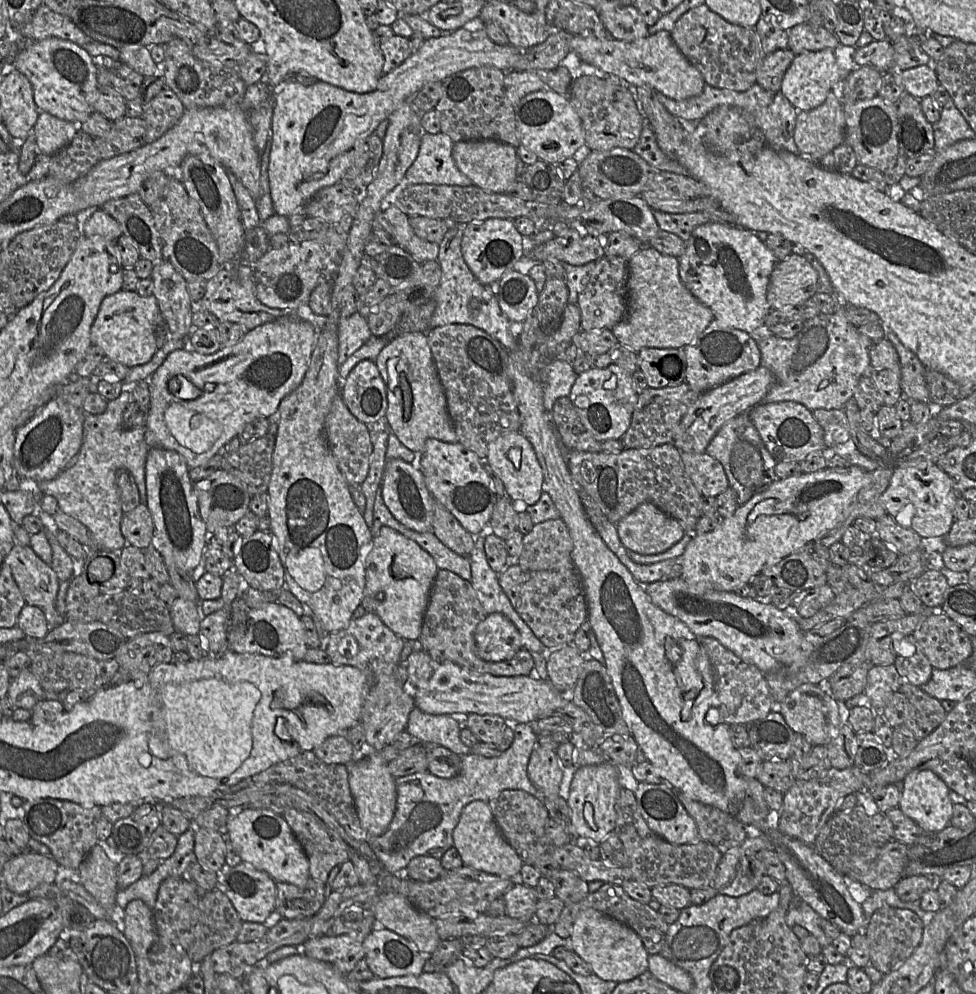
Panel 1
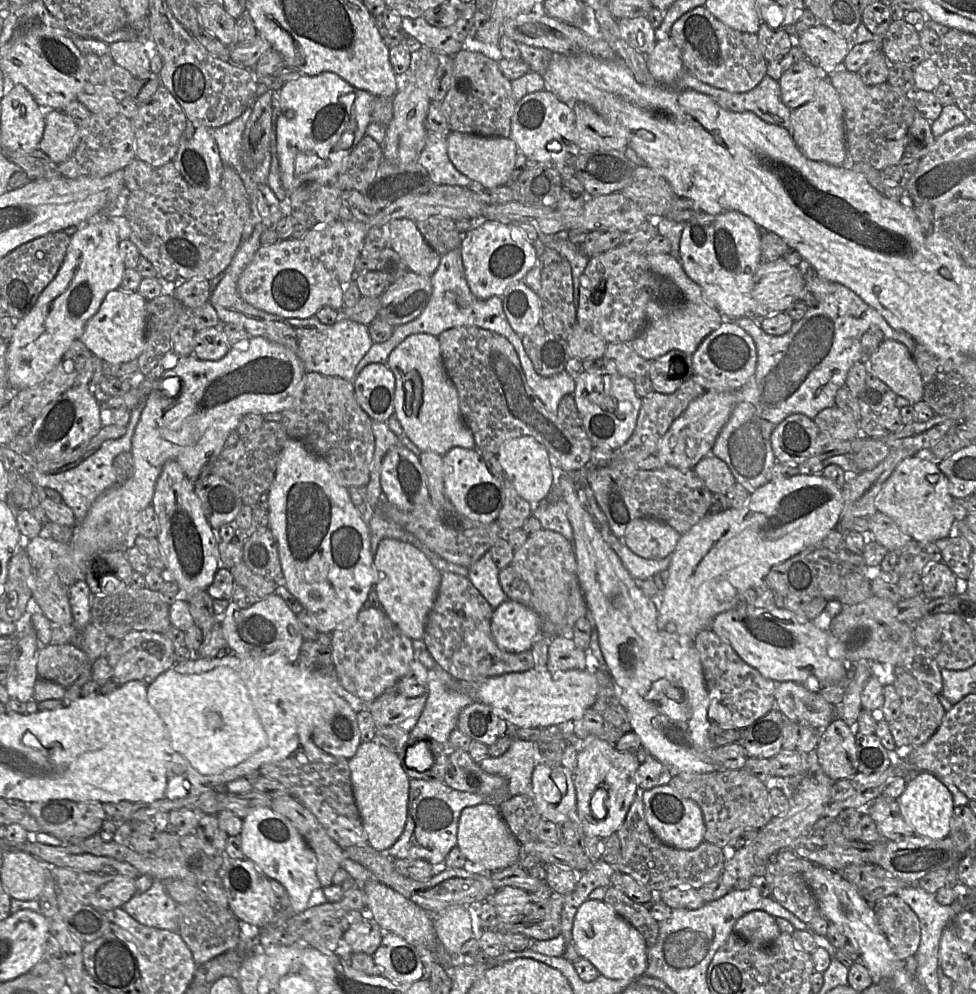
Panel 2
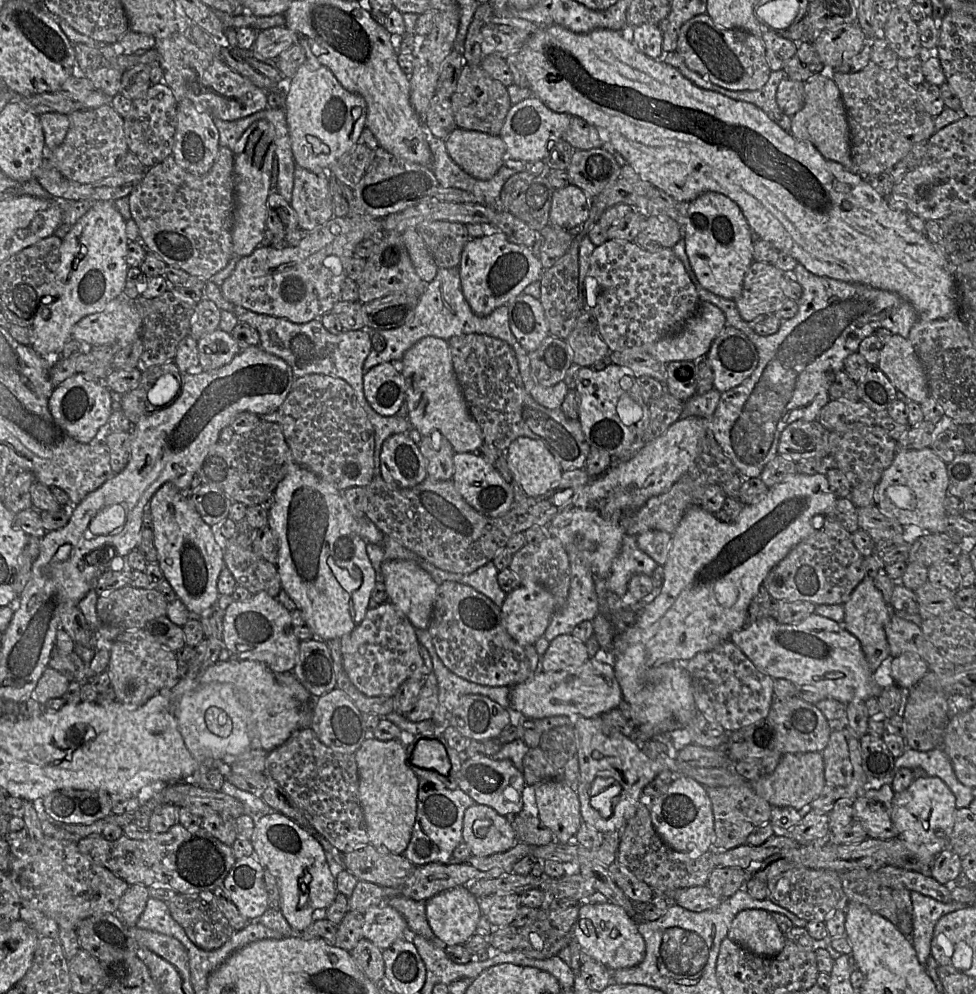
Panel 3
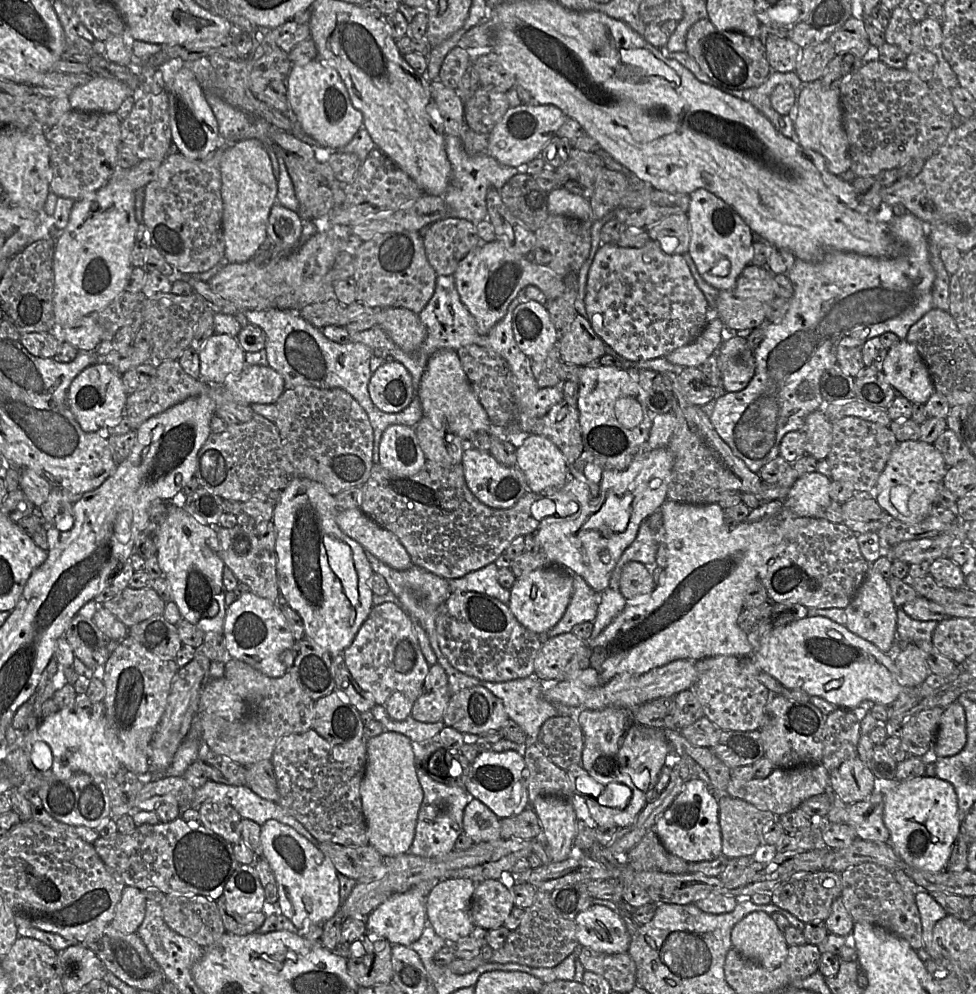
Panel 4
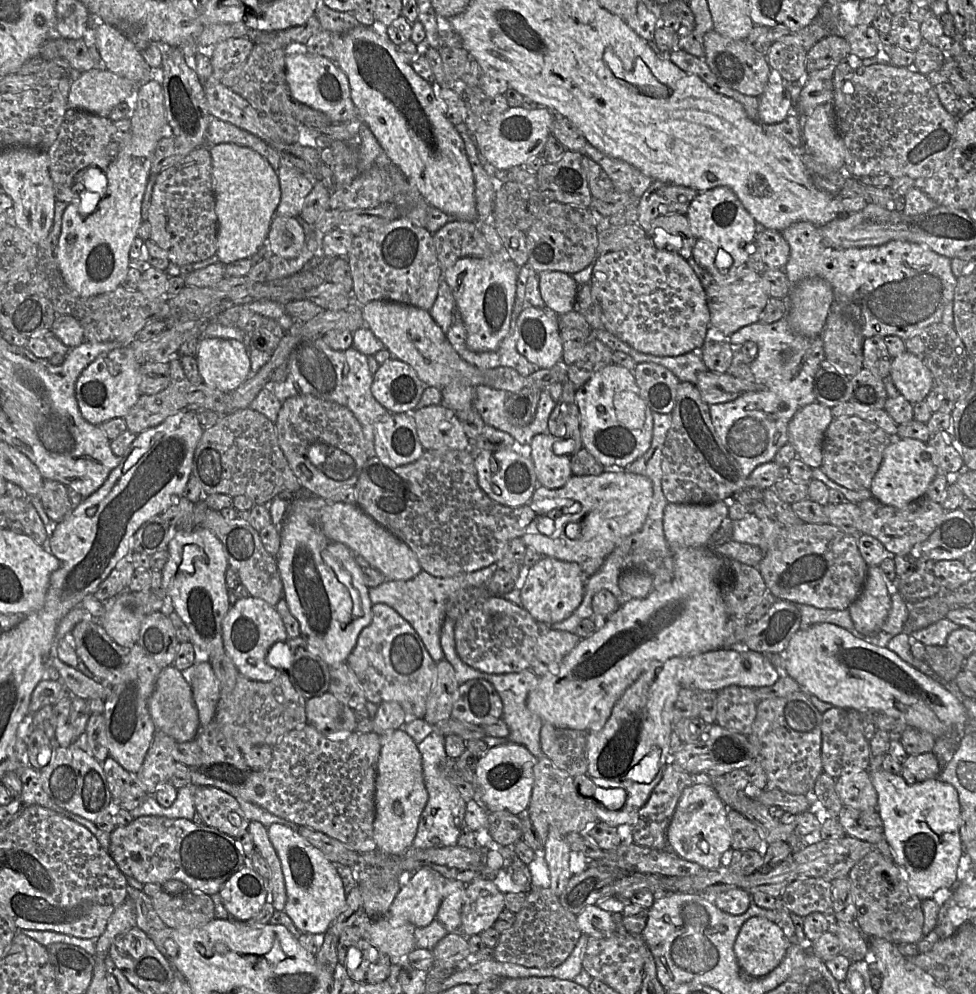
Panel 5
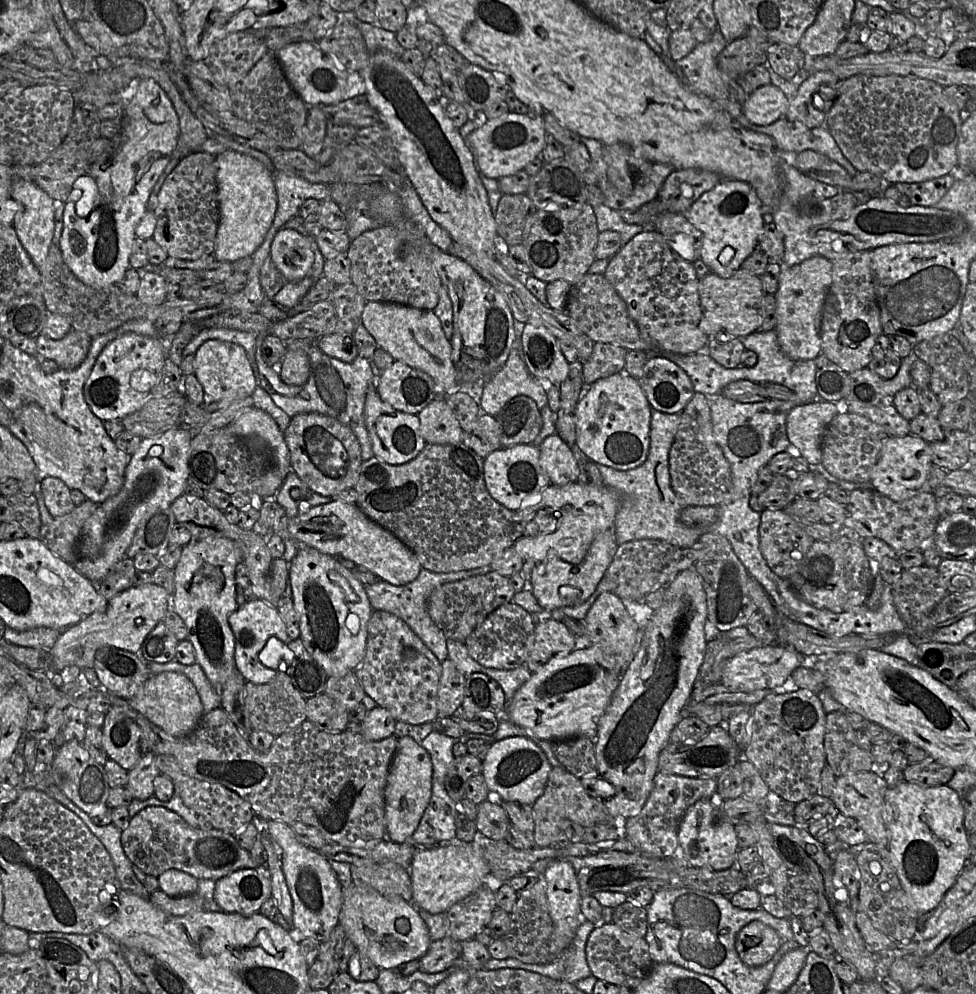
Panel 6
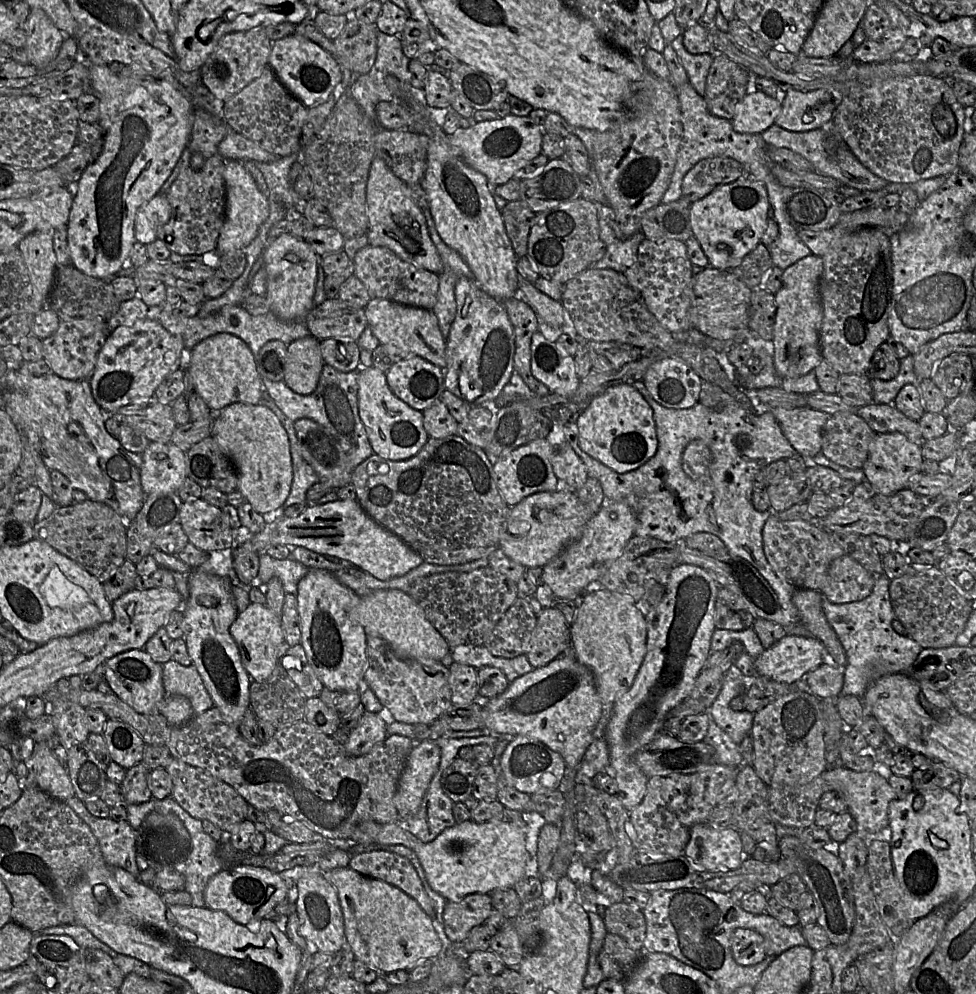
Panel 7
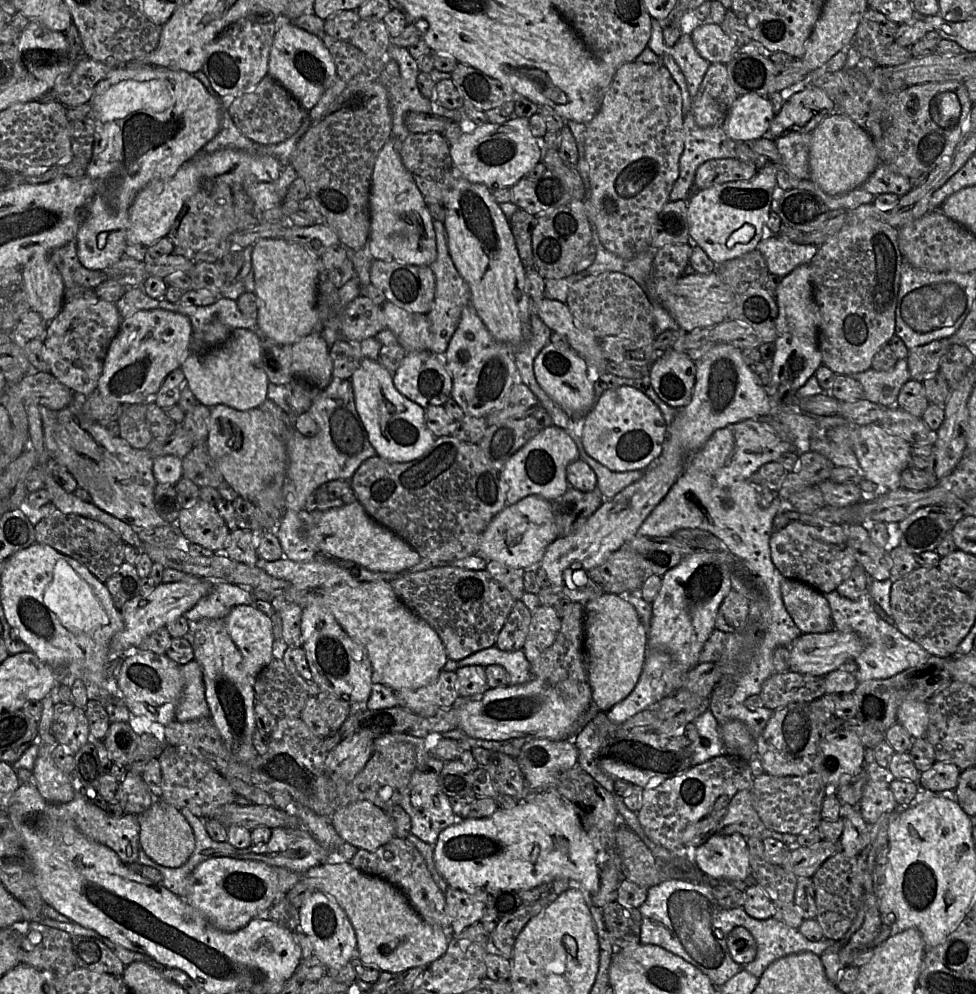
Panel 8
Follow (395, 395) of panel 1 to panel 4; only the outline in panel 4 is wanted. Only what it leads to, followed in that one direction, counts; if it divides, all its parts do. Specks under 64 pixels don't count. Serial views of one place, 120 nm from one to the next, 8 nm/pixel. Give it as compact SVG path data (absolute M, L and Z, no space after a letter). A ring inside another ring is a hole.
M440 349L429 357L417 396L421 401L424 416L430 418L436 428L445 429L466 441L478 431L489 432L491 421L479 402L455 350Z

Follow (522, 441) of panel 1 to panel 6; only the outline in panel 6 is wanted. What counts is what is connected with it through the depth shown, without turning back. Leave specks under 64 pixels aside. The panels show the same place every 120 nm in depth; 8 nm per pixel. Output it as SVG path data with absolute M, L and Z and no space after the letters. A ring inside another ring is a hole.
M554 434L548 436L539 446L540 450L540 466L547 474L550 485L565 486L570 483L575 483L579 476L579 462L575 457L571 447L564 442L559 435Z

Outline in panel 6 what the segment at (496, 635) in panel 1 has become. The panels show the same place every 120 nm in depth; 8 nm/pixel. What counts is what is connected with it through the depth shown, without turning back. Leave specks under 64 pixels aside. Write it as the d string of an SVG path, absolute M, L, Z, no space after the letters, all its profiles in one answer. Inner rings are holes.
M610 529L594 539L585 558L579 564L570 564L557 557L548 557L539 562L530 581L530 590L533 596L547 612L583 603L595 591L597 585L605 576L617 548L615 530Z

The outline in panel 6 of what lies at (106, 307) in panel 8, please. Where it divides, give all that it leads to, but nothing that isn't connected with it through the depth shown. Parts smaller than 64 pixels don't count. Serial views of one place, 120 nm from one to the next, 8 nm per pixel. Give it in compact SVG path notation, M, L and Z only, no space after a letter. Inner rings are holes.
M73 329L60 340L40 334L36 338L36 357L52 359L60 369L73 370L86 358L92 339L87 333Z

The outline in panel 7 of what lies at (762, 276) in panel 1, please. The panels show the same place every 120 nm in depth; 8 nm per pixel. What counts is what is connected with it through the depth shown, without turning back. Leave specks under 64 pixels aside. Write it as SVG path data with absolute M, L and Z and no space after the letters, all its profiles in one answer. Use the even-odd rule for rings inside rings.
M749 177L719 185L706 196L691 203L689 217L693 236L708 258L709 266L719 270L737 267L761 240L770 208L763 182Z

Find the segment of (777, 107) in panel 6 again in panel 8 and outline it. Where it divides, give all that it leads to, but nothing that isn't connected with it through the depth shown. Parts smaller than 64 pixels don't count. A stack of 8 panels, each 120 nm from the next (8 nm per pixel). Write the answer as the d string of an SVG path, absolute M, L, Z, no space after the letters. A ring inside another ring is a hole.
M746 94L734 101L722 127L732 140L752 143L767 134L774 116L767 97Z

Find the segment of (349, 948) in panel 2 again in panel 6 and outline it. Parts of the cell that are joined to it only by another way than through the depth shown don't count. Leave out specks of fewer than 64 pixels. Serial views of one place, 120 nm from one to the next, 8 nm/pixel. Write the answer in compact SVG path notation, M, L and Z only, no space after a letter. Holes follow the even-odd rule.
M481 836L471 843L456 838L449 842L440 842L435 847L419 847L410 866L412 902L416 907L431 914L445 913L452 905L486 884L489 874L489 867L481 855Z

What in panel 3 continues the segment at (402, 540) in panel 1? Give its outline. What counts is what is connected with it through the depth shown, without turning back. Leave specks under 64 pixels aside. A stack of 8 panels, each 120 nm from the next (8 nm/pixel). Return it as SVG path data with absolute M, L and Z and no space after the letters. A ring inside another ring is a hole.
M389 560L381 565L381 580L388 601L400 610L416 629L427 629L432 616L439 585L431 575L411 560Z

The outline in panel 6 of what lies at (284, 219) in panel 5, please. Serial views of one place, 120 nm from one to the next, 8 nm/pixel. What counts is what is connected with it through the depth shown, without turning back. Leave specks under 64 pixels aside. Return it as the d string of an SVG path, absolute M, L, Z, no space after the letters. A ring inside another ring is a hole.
M290 228L278 230L272 240L270 257L287 282L302 280L314 263L309 238Z

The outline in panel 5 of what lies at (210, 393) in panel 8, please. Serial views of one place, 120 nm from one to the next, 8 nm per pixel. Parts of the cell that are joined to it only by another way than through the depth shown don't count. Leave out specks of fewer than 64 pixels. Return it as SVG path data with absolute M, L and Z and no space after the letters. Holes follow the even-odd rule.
M203 338L196 356L203 383L232 393L251 376L251 361L244 342L234 339Z

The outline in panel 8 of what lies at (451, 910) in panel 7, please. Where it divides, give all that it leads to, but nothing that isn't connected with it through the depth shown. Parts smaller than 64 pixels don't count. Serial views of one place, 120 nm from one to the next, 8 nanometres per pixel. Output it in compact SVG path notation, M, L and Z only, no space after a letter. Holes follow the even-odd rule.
M448 886L445 903L452 933L461 933L470 925L481 921L486 902L486 891L466 892Z

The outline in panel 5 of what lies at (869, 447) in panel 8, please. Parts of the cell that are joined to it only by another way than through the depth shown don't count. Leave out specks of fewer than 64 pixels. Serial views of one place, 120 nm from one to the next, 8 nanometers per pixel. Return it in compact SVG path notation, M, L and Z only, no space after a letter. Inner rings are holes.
M895 437L885 449L880 467L872 480L872 498L887 506L904 508L926 496L928 486L938 473L933 450L927 443L912 438Z

